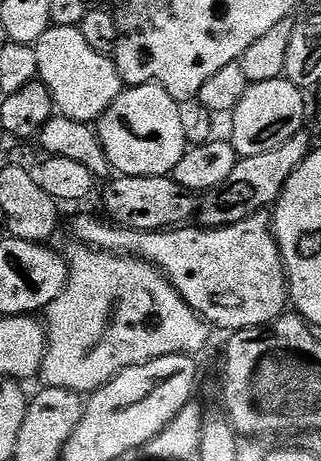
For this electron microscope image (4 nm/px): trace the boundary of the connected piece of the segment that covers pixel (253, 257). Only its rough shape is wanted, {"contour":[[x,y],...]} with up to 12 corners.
{"contour":[[85,212],[78,243],[156,266],[204,323],[288,309],[266,213],[216,230],[128,230]]}

